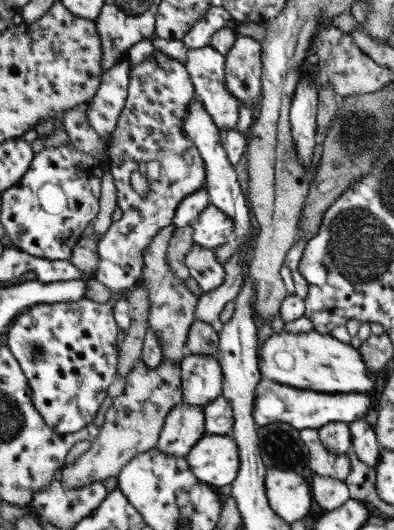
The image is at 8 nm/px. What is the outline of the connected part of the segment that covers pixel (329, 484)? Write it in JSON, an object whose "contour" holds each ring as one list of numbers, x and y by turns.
{"contour":[[314,474,312,498,319,503,327,512,341,507,350,497,347,484,331,477,321,477]]}

